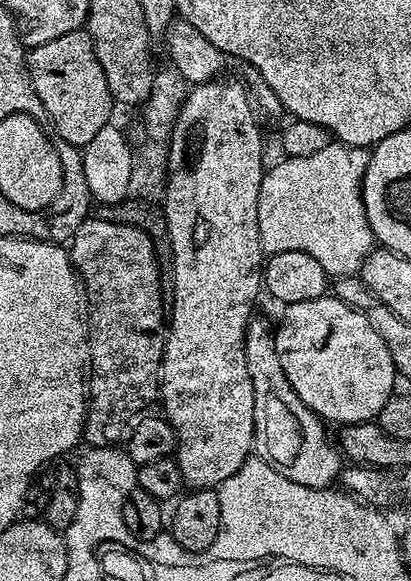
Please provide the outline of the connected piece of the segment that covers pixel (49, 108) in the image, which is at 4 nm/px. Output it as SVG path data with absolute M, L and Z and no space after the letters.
M81 30L79 32L71 32L70 34L62 34L62 38L54 38L54 42L46 42L42 46L31 49L26 56L26 74L32 79L32 85L34 90L38 94L38 98L42 102L44 107L44 112L47 115L52 115L52 124L56 127L56 136L61 140L70 142L77 146L86 145L94 137L94 134L97 134L98 130L101 130L102 127L106 127L110 124L110 121L113 119L112 108L114 109L114 101L112 95L110 94L110 86L106 82L106 74L102 70L102 66L98 62L96 57L96 51L94 50L94 42L92 41L92 35L89 34L86 30Z

